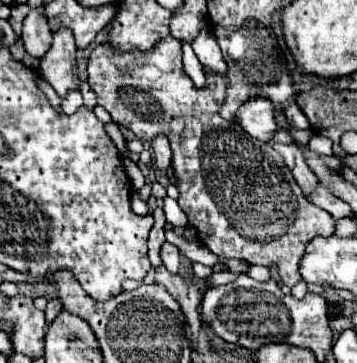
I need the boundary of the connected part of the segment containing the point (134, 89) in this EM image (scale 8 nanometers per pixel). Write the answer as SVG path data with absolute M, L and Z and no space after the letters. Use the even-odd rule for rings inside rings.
M167 36L165 40L161 40L161 42L159 42L153 50L149 50L149 52L139 52L139 50L135 50L135 52L119 54L119 52L115 52L109 44L99 44L99 46L91 52L91 56L89 56L89 68L87 68L87 72L89 72L89 86L95 90L99 106L103 106L103 108L111 114L113 122L117 122L119 126L129 128L129 130L131 130L139 140L143 140L143 142L153 140L157 134L165 134L165 136L169 138L171 150L173 150L173 170L175 170L175 178L179 178L179 182L177 182L179 200L177 200L177 202L179 202L181 210L187 214L189 224L193 224L193 226L197 228L199 240L201 240L215 256L219 256L221 260L223 260L223 258L225 258L225 260L237 258L237 260L245 260L247 264L261 264L261 266L269 266L269 268L275 266L279 278L283 280L283 284L289 286L289 288L295 286L295 284L301 280L299 262L301 262L301 254L305 252L305 246L307 246L315 236L331 236L331 234L335 232L335 220L333 220L333 216L331 216L329 212L317 208L315 204L307 204L307 200L305 200L301 188L299 188L297 182L293 180L293 176L291 176L289 168L285 166L283 158L279 156L279 152L273 150L273 146L271 146L269 142L261 142L261 140L257 140L257 138L251 138L245 130L241 130L241 126L237 126L237 122L223 120L223 118L217 114L217 110L219 110L221 104L217 104L217 100L215 100L213 96L223 96L223 94L225 94L227 78L217 76L217 74L207 74L207 86L201 88L201 90L195 88L193 82L191 82L191 78L185 74L183 64L181 64L181 42L177 42L177 40L171 38L171 36Z

